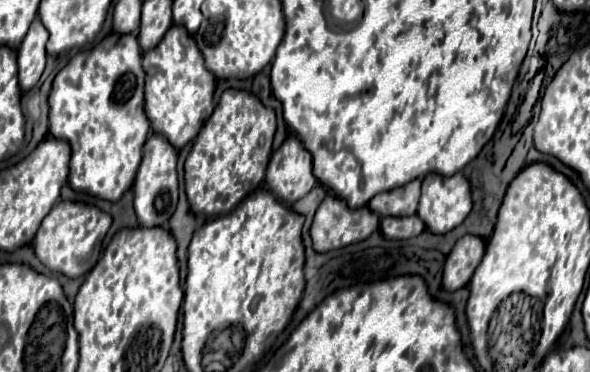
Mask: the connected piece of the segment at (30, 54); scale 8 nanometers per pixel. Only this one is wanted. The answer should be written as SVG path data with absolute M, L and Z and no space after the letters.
M35 17L23 43L17 51L17 67L19 67L19 87L21 91L29 91L39 81L43 67L45 67L45 43L47 43L47 29L43 27L41 19Z

